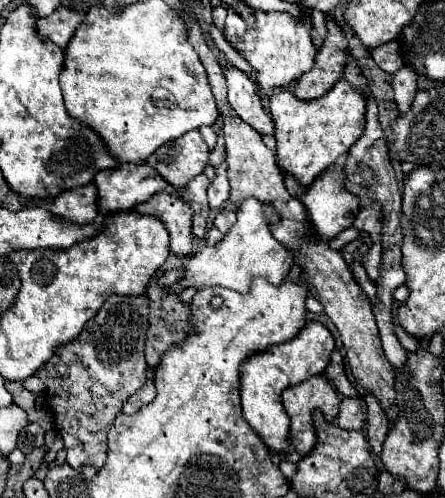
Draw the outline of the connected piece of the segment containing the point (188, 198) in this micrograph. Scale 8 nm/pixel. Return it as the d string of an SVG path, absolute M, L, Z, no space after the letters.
M199 174L187 184L187 188L181 190L181 198L193 210L193 234L197 238L205 236L209 214L211 214L211 208L207 204L207 186L209 186L209 178L205 174Z

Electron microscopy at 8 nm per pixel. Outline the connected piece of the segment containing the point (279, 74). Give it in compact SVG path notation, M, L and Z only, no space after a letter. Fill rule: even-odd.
M227 8L225 20L225 38L227 42L243 54L243 58L257 70L255 82L267 90L275 86L287 86L291 80L297 80L303 72L311 70L317 56L317 46L313 44L313 20L305 8L301 8L301 16L293 18L287 12L261 12L253 10L257 18L257 26L247 26L247 22L233 10Z

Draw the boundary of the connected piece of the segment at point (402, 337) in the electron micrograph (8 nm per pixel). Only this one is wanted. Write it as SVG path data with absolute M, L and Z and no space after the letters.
M397 323L394 324L395 333L402 344L402 346L409 352L415 352L417 350L417 341L415 338L407 334L402 327Z

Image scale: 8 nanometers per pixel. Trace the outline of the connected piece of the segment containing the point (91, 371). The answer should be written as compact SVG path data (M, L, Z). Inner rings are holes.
M111 296L79 338L57 346L49 362L35 374L47 384L47 408L63 436L67 464L91 480L107 458L107 432L123 404L145 384L143 356L149 316L147 296Z

